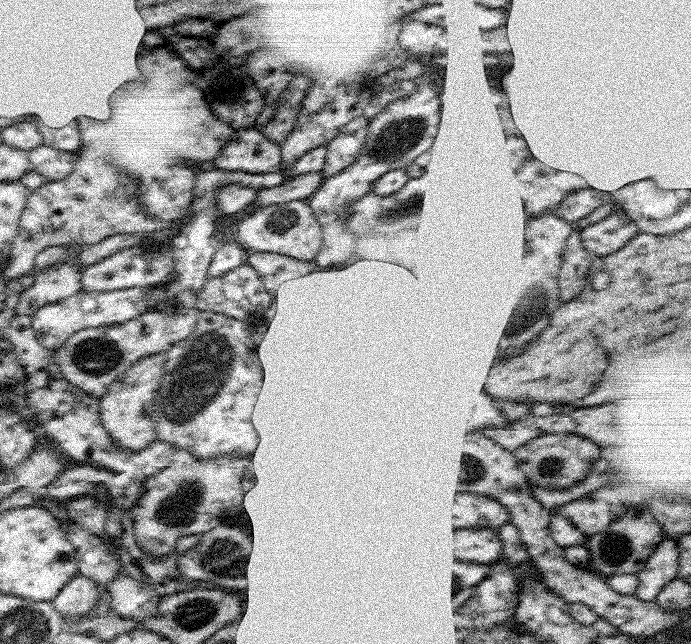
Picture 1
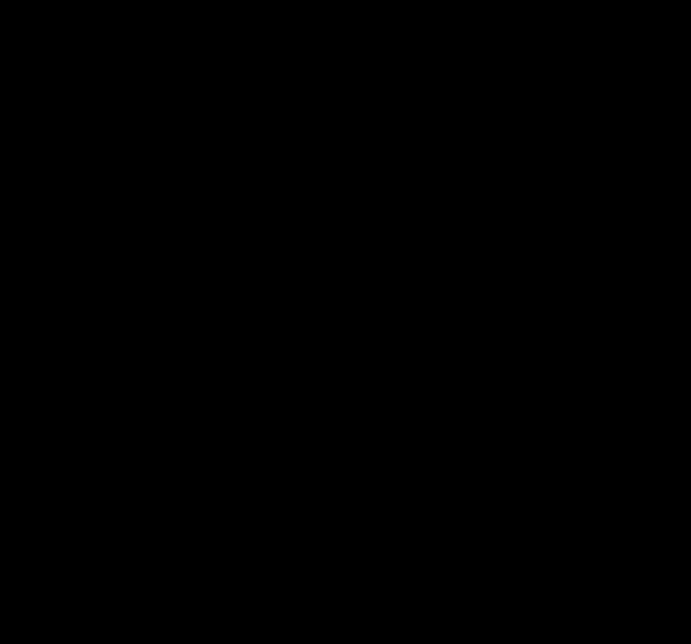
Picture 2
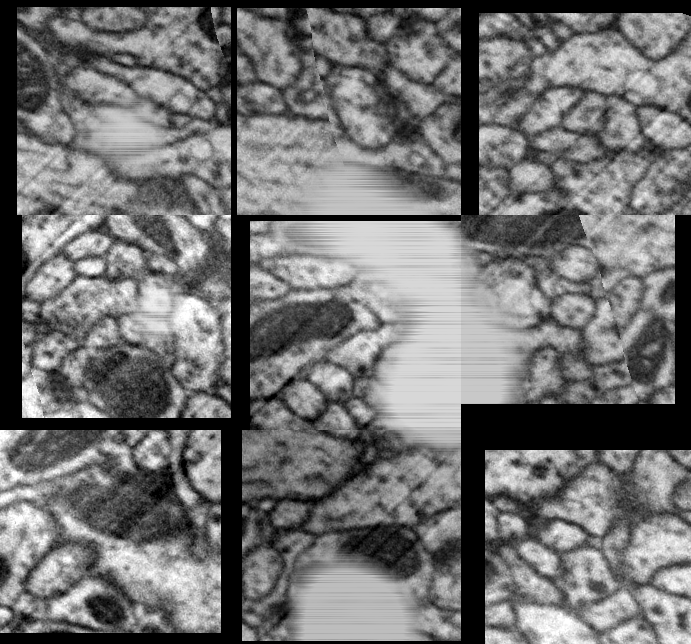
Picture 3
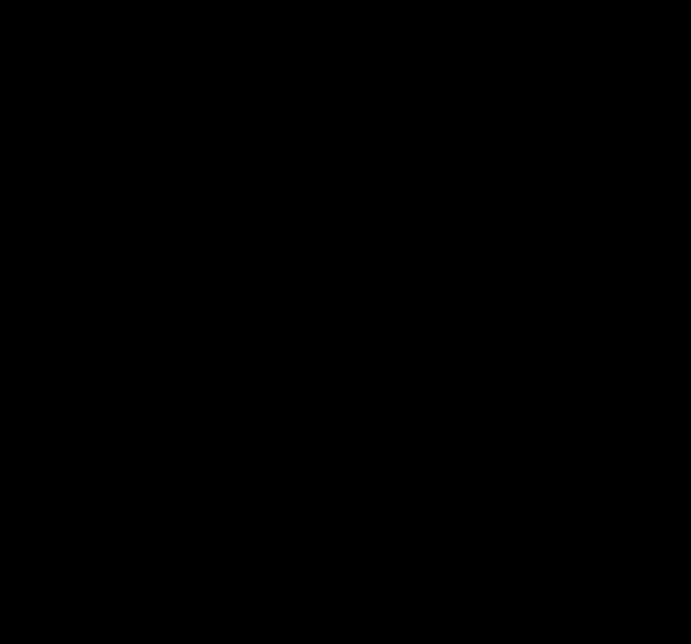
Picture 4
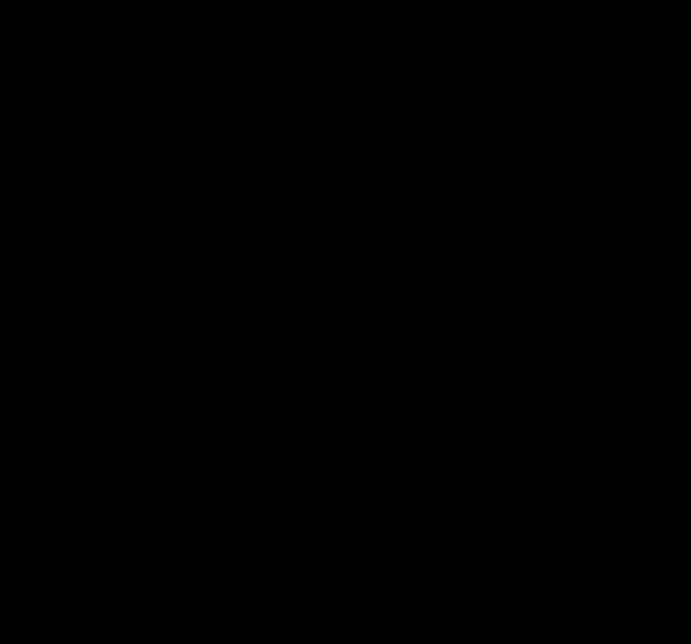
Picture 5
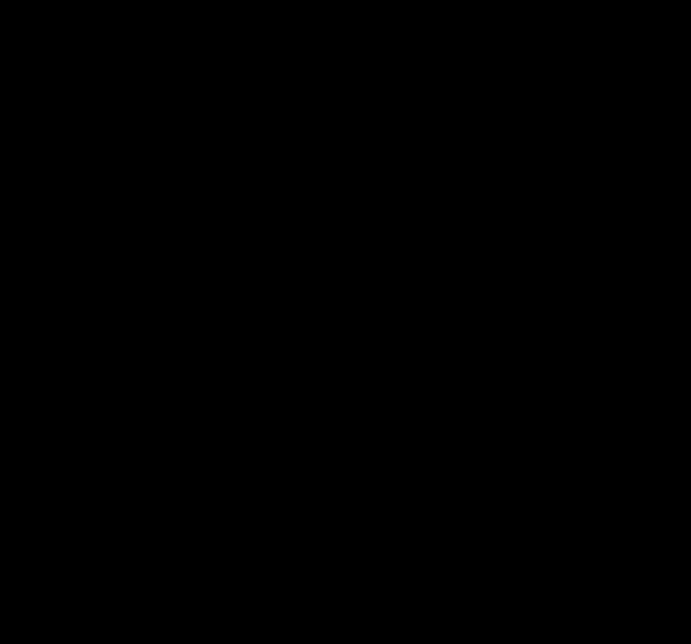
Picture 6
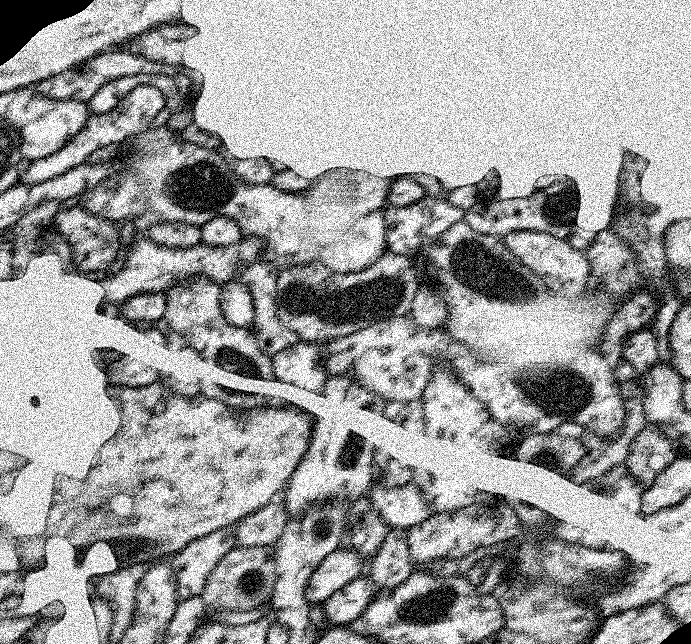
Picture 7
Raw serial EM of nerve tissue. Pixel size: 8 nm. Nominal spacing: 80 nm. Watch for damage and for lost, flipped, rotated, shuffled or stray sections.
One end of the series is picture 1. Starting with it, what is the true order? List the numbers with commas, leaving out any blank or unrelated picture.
1, 7, 3

